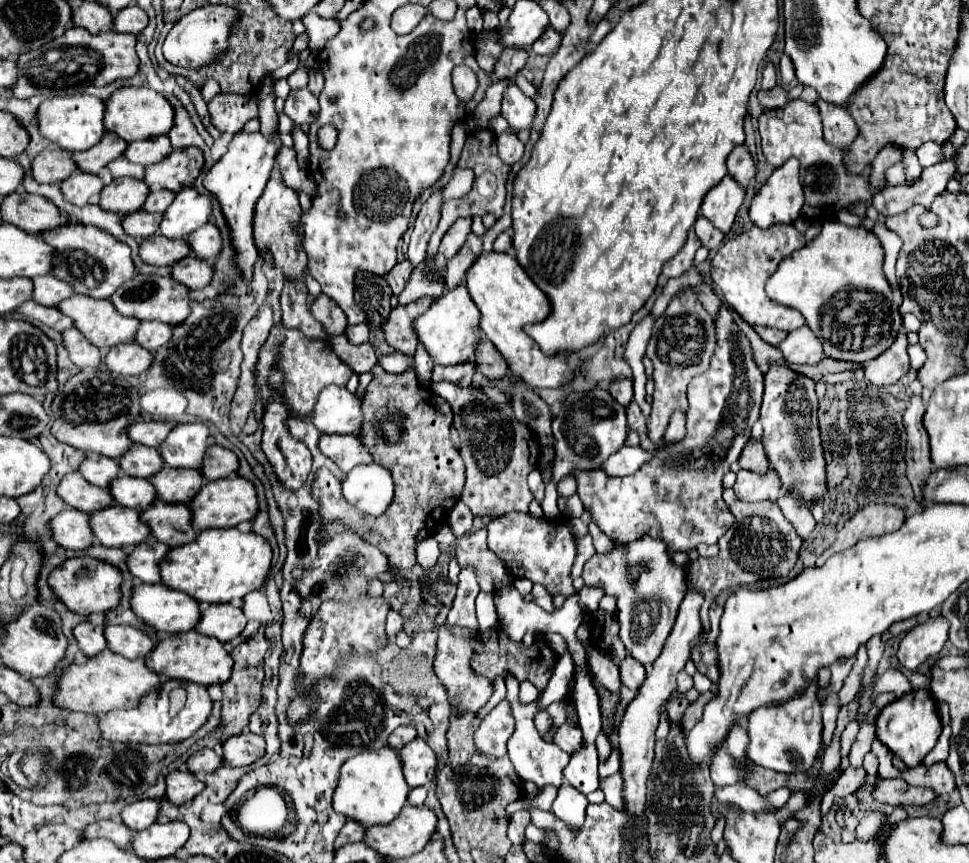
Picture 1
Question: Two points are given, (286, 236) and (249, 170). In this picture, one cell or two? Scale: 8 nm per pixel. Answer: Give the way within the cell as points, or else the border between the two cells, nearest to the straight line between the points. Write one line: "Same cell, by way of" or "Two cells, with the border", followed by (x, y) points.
Two cells, with the border (260, 254), (253, 237), (254, 210), (258, 198), (260, 198), (268, 183), (270, 174), (276, 168)

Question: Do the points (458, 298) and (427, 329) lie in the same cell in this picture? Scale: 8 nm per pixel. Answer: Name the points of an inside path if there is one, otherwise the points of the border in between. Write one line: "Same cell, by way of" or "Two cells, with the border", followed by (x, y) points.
Same cell, by way of (446, 320)

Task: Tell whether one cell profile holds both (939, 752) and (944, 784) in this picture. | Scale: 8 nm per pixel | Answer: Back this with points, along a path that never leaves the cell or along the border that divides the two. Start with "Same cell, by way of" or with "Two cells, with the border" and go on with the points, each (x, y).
Two cells, with the border (922, 763), (924, 766), (931, 768), (934, 764), (936, 764), (936, 762), (946, 761)

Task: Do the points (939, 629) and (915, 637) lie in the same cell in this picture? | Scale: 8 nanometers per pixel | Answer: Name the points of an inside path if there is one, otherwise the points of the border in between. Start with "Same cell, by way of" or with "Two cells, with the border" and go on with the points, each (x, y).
Same cell, by way of (926, 629)

